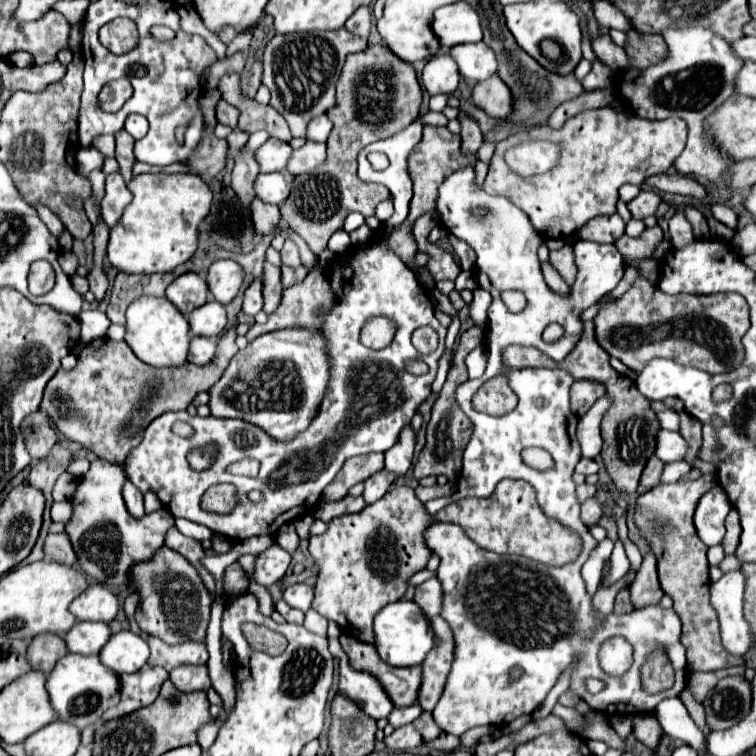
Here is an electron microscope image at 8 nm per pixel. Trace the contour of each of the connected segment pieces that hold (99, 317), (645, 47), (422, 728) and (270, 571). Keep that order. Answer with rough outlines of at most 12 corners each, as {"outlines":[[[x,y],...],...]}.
{"outlines":[[[98,309],[82,311],[80,344],[105,336],[111,324]],[[627,30],[625,54],[643,70],[665,58],[661,34]],[[423,712],[415,726],[423,738],[437,738],[441,732],[431,718]],[[273,544],[255,558],[249,582],[269,588],[285,576],[291,556]]]}

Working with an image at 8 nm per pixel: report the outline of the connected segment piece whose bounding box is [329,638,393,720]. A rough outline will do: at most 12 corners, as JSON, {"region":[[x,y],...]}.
{"region":[[337,638],[329,650],[339,658],[339,694],[381,720],[393,710],[381,684],[351,670]]}

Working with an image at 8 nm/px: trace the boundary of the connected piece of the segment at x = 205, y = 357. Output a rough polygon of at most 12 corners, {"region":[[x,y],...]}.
{"region":[[193,338],[187,360],[203,366],[215,356],[217,338]]}

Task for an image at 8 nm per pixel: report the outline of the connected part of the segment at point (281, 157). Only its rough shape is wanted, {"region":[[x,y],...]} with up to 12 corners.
{"region":[[277,138],[255,150],[259,172],[283,170],[293,148]]}

